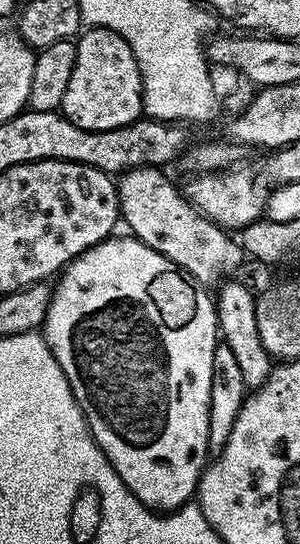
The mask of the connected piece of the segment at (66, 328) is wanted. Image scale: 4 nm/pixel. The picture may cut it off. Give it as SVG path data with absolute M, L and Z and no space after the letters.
M124 234L121 240L116 239L109 238L101 244L95 244L93 248L83 252L78 259L71 260L67 268L59 273L52 288L49 308L46 310L42 325L42 335L48 343L48 349L54 354L62 374L66 374L68 385L76 399L76 405L84 411L84 421L88 423L88 431L95 437L96 445L103 450L104 457L114 466L118 478L122 478L125 486L146 507L160 514L171 514L197 495L200 477L204 474L206 461L210 456L208 445L210 378L214 374L214 350L218 343L216 305L213 297L211 295L208 297L204 293L207 291L201 285L189 279L177 264L170 262L162 254L158 254L158 250L150 250L150 246L146 246L141 240L128 234Z

